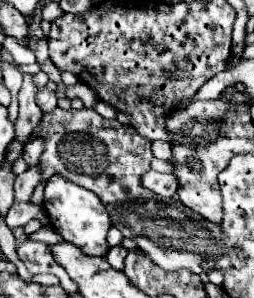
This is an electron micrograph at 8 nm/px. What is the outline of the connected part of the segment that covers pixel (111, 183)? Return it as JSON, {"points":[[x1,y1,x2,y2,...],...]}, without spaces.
{"points":[[55,109,47,115,43,115,43,131,41,137,45,137,45,151,39,157,41,161,41,175,47,181,53,173,65,175,65,179,73,181,79,187,85,187,93,191,101,203,105,203,113,227,117,227,123,237,131,237,141,251,145,251,153,263,157,263,163,269,177,271,177,269,189,269,193,273,203,271,205,261,217,261,221,255,227,255,231,247,225,245,225,235,221,225,211,223,203,217,199,217,195,211,187,209,179,201,161,199,159,195,153,195,151,191,145,191,139,185,141,175,151,169,151,141,141,137,133,127,121,125,117,119,105,119,93,109]]}

